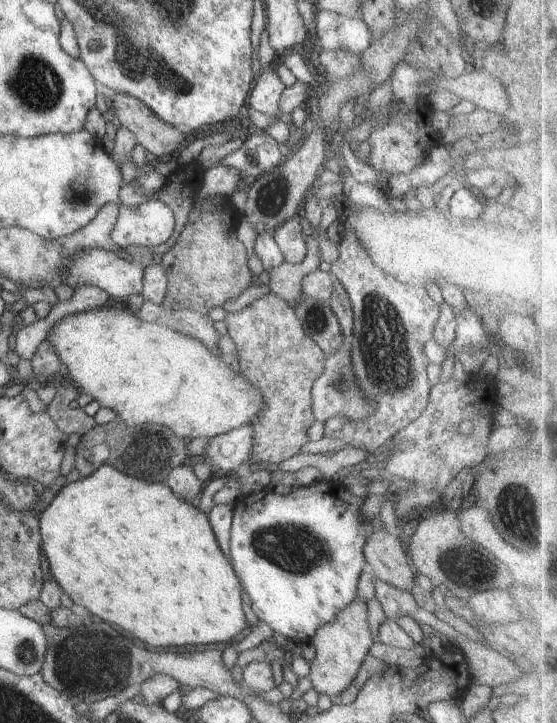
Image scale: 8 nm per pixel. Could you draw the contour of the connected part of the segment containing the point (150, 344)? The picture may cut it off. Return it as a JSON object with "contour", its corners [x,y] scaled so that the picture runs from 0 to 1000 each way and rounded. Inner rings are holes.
{"contour":[[[197,422],[133,433],[110,440],[86,462],[86,472],[102,487],[115,520],[180,562],[199,564],[230,589],[285,586],[305,592],[323,606],[381,604],[429,589],[463,586],[474,553],[429,512],[415,508],[411,495],[377,483],[357,470],[312,455],[250,441],[239,426]]]}

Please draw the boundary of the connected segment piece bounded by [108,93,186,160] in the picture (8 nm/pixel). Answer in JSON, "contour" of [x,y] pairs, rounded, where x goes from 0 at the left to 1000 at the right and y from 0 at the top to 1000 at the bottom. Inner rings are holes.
{"contour":[[[194,129],[196,148],[217,174],[244,188],[271,220],[289,221],[320,207],[334,185],[284,163],[253,138],[226,129]]]}

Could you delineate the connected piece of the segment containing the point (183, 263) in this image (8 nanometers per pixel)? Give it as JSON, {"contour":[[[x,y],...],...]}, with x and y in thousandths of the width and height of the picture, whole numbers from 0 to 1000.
{"contour":[[[391,271],[400,274],[400,281],[375,292],[348,285],[316,337],[289,355],[303,387],[291,418],[294,426],[341,427],[372,436],[415,412],[427,412],[452,393],[454,379],[445,368],[442,342],[424,328],[434,296],[417,279],[409,279],[409,274]]]}

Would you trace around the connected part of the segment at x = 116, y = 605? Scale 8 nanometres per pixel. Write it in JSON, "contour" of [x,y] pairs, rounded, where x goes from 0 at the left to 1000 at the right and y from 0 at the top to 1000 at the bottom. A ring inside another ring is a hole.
{"contour":[[[183,643],[169,656],[145,660],[135,667],[122,668],[104,679],[101,687],[72,711],[74,759],[83,769],[92,797],[104,806],[111,819],[118,819],[133,835],[144,835],[158,844],[163,855],[176,855],[197,862],[235,882],[248,882],[259,892],[282,898],[330,898],[332,893],[366,893],[388,888],[409,888],[431,874],[445,873],[445,860],[434,845],[434,813],[431,802],[406,766],[399,763],[375,716],[348,701],[345,696],[327,692],[298,669],[262,667],[244,660],[230,658],[197,643]]]}

